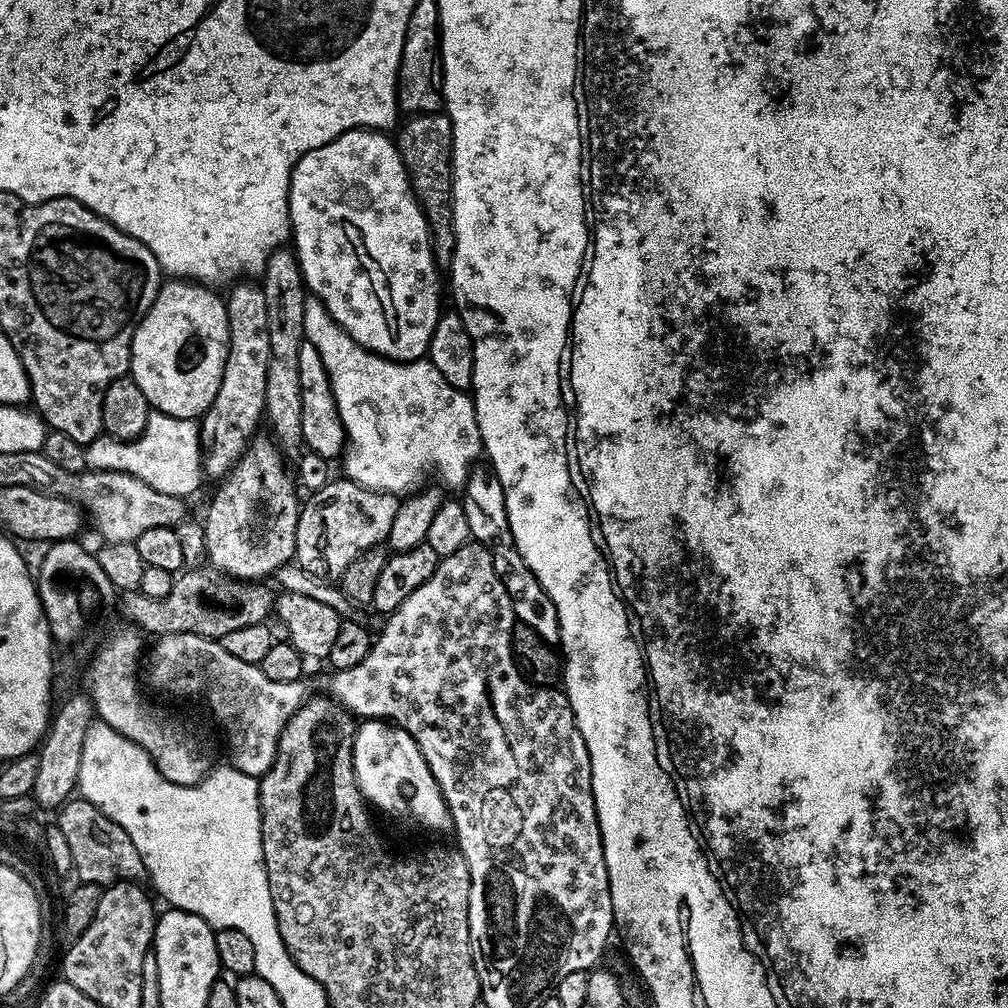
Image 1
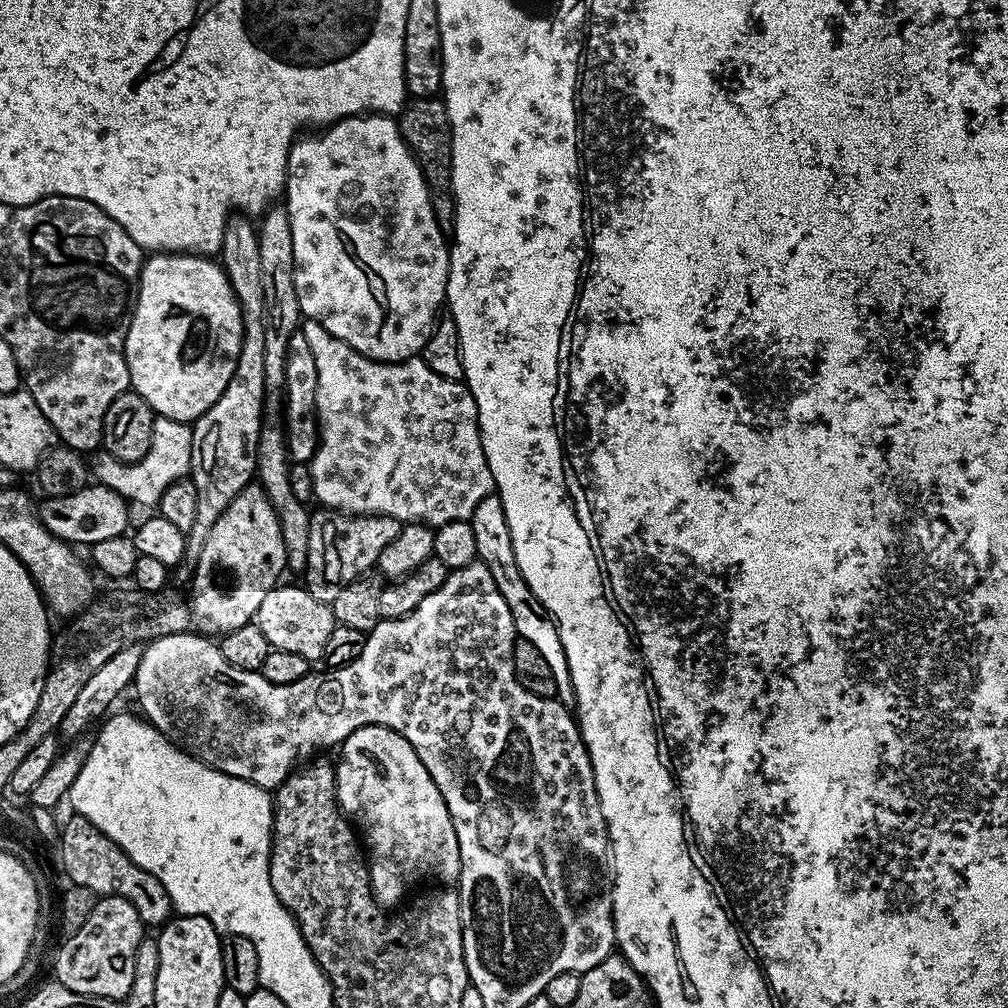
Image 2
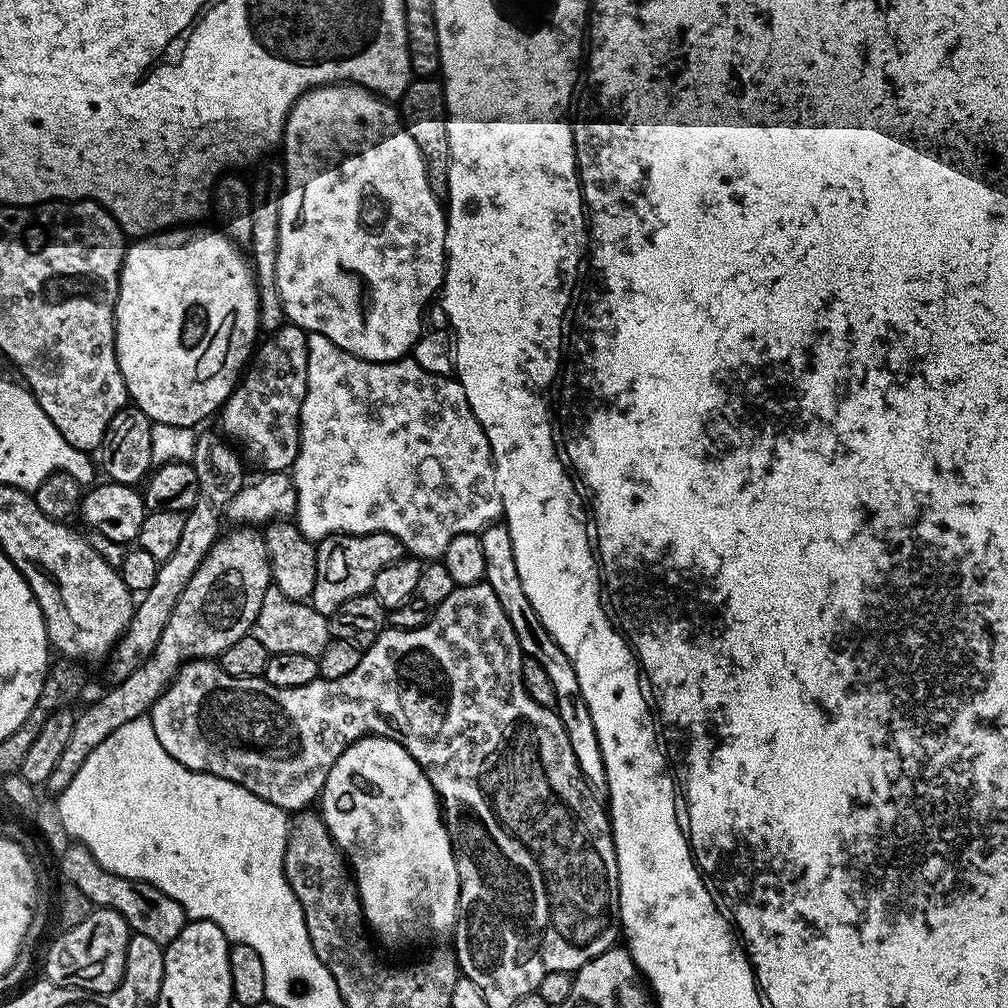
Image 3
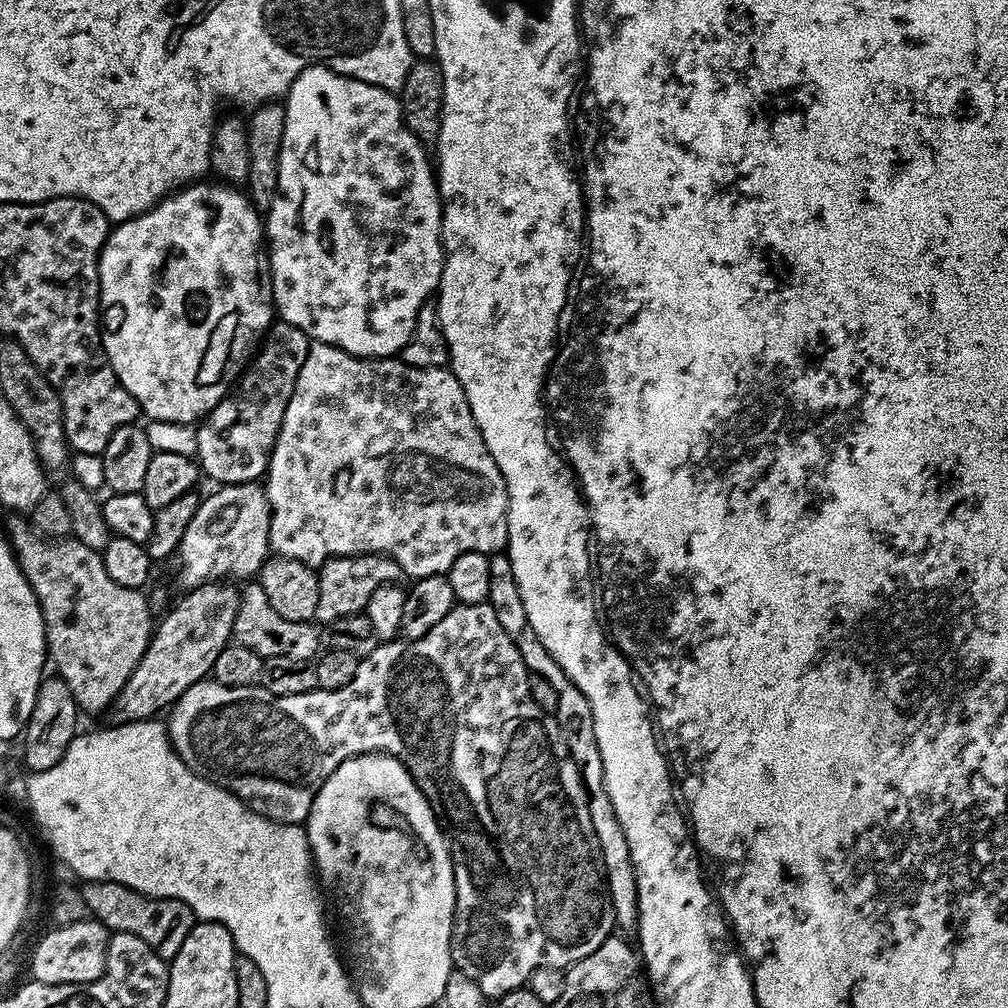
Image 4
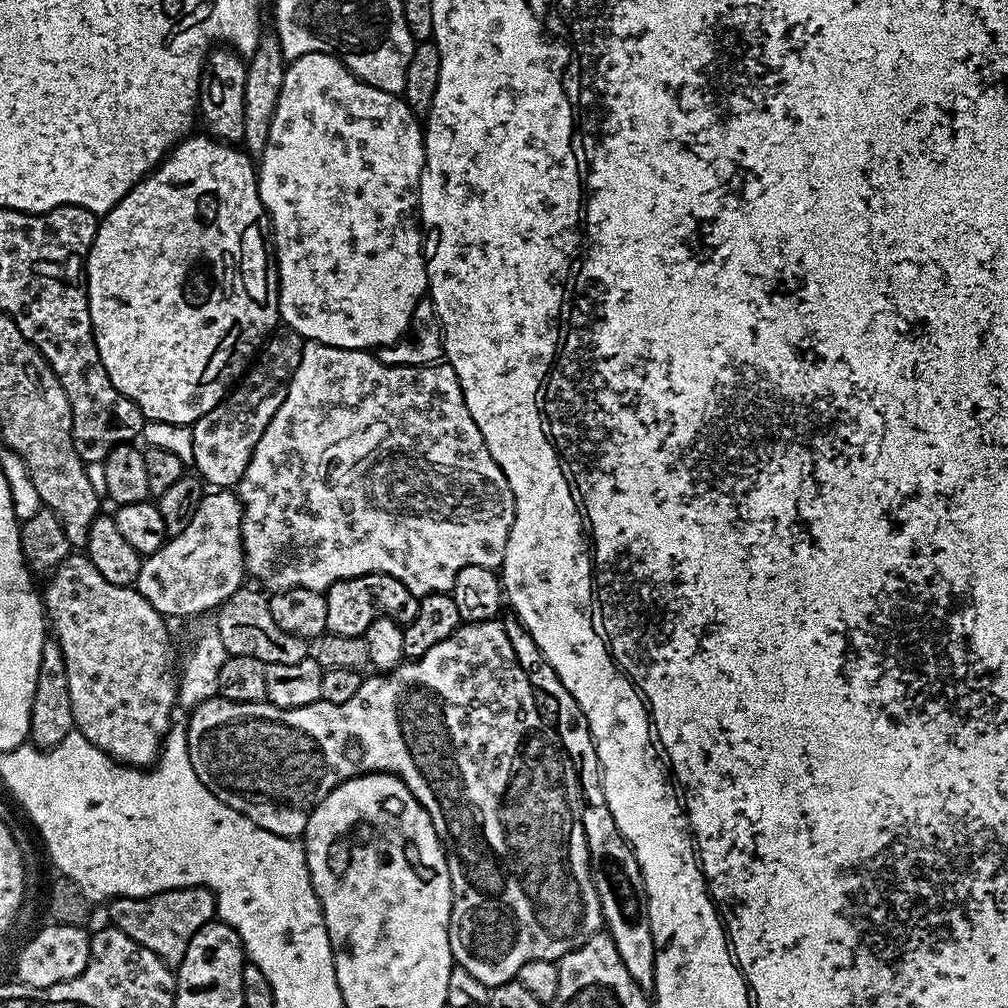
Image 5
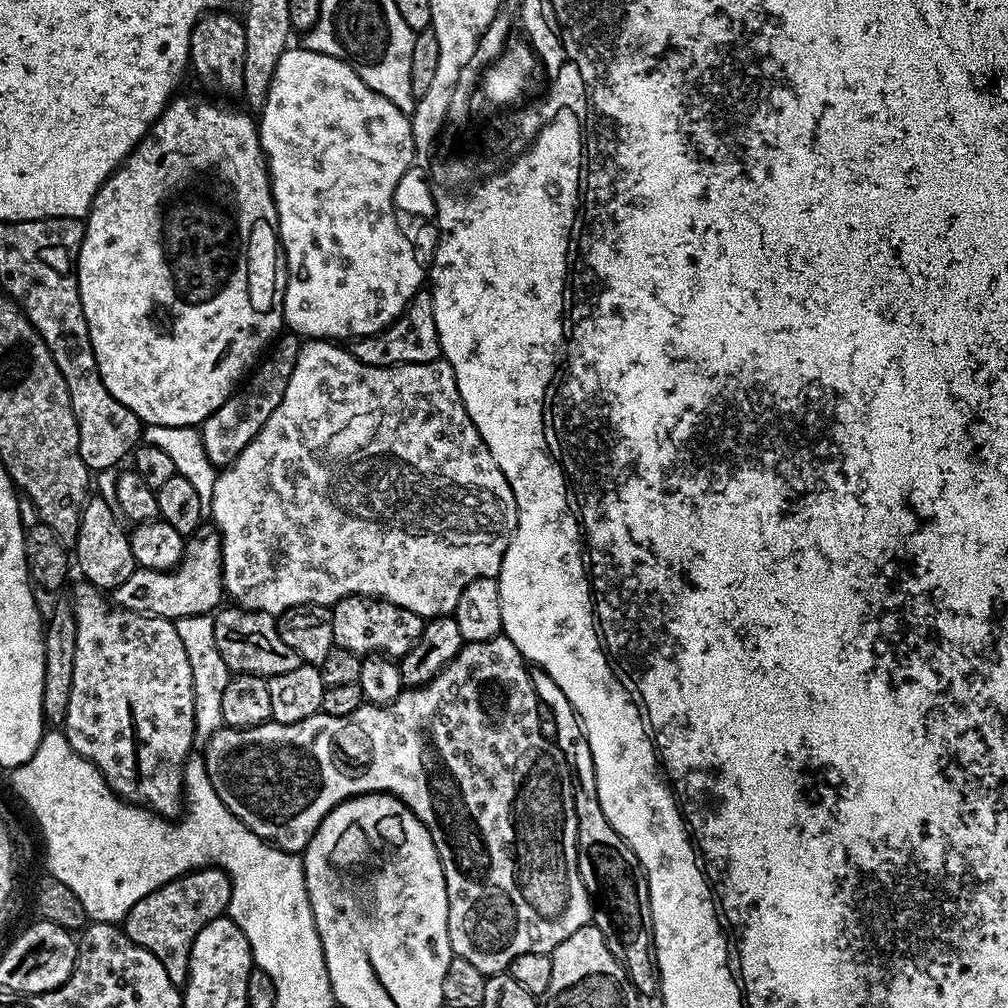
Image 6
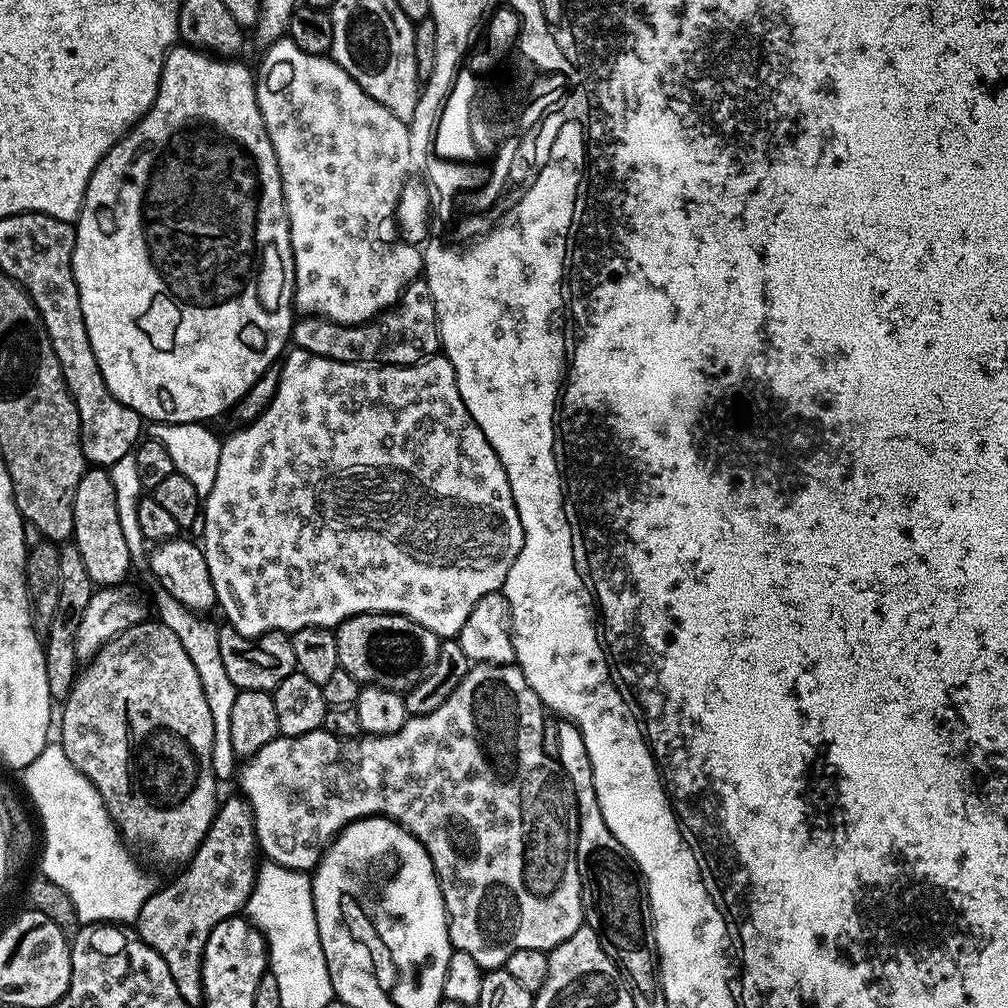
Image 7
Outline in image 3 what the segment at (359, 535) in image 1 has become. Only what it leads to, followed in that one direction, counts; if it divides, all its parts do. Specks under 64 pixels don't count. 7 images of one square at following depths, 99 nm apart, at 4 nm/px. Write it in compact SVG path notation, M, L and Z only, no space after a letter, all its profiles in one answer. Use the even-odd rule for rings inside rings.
M375 532L361 536L327 536L316 544L318 574L314 578L314 590L310 603L323 616L332 617L344 602L359 595L371 593L378 570L405 559L406 549L394 534Z

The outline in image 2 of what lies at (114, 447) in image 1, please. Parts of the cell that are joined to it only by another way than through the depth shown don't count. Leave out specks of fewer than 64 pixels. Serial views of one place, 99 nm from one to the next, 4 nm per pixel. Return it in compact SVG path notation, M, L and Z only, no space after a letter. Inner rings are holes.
M157 418L154 422L154 438L146 458L133 464L115 460L109 452L97 451L90 460L90 476L93 481L119 493L125 500L136 504L159 505L162 494L174 482L185 479L192 470L192 429L176 420Z

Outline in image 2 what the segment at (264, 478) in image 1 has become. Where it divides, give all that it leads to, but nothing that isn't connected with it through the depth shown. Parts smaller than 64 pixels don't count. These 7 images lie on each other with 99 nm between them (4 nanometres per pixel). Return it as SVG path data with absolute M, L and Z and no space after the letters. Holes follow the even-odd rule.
M259 483L248 484L222 510L194 564L196 577L192 580L192 596L190 592L190 616L200 623L201 633L223 634L255 621L262 598L281 583L280 575L288 568L278 514Z

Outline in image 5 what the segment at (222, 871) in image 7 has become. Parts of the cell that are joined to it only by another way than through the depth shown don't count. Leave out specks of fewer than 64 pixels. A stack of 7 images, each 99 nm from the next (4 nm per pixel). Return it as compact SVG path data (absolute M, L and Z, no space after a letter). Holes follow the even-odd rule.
M175 888L159 892L153 896L118 896L107 901L111 927L122 930L138 946L150 950L173 970L179 968L182 958L186 958L186 946L190 938L202 930L202 926L213 923L216 916L216 893L208 888Z

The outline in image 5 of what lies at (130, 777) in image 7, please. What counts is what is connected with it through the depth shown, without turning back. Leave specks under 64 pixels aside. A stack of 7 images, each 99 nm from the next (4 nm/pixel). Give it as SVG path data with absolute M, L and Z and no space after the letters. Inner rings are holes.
M69 554L56 571L47 577L48 589L43 589L42 599L46 609L47 619L50 621L50 628L54 631L54 638L62 646L62 658L66 658L66 674L70 682L70 702L72 703L72 713L74 714L75 731L81 732L86 739L98 750L102 750L113 760L129 765L133 768L144 768L155 765L159 755L160 746L167 734L168 729L173 727L174 720L171 720L172 707L177 707L177 673L172 673L172 636L168 633L169 621L140 594L135 587L123 588L114 586L114 582L106 582L102 574L98 574L94 562L90 562L87 555Z

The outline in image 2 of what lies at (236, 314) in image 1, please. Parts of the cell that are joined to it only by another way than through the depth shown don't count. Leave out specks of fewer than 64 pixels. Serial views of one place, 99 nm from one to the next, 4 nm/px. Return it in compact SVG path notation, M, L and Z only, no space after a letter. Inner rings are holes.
M233 214L228 217L224 233L222 234L222 246L218 253L219 263L228 275L230 286L236 295L236 301L242 314L242 350L238 354L238 362L234 366L234 374L230 382L226 382L226 390L222 390L222 398L206 410L191 425L192 429L192 470L190 479L194 490L198 494L198 507L194 513L194 526L186 534L188 538L189 557L199 556L214 522L234 502L234 498L244 487L253 483L256 476L256 443L260 437L260 426L264 415L264 379L266 378L266 332L264 330L264 314L266 312L266 300L262 298L262 265L258 255L258 238L256 237L257 225L248 220L244 214Z

